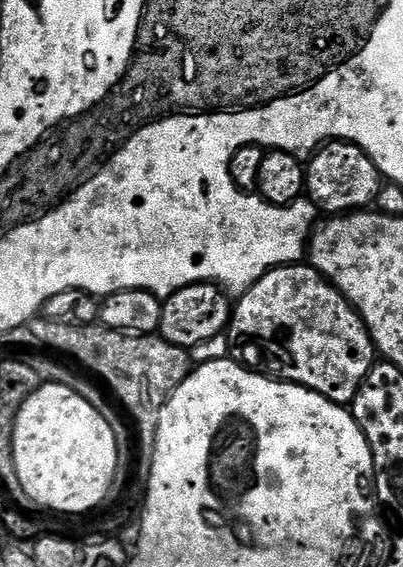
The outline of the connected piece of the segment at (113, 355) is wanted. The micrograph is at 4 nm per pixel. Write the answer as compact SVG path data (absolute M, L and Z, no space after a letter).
M44 318L30 320L27 332L30 332L39 343L46 344L57 352L66 352L67 355L74 356L82 364L80 367L90 368L85 370L92 373L98 381L106 380L110 388L108 391L116 397L119 404L121 399L120 407L130 417L133 415L137 419L135 432L140 443L142 440L145 446L152 445L157 433L157 413L169 401L170 394L189 377L191 371L190 353L162 340L157 334L135 336L127 332L116 332L97 322L64 324L58 320Z

